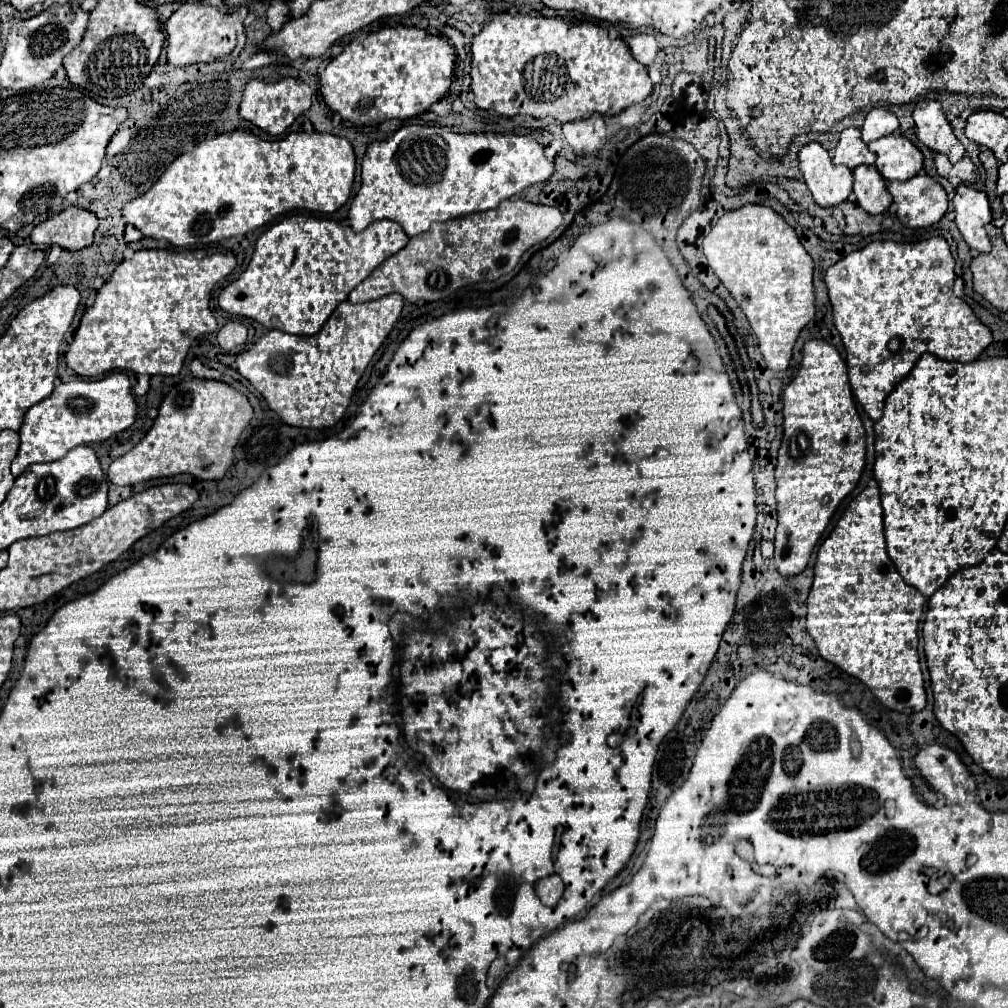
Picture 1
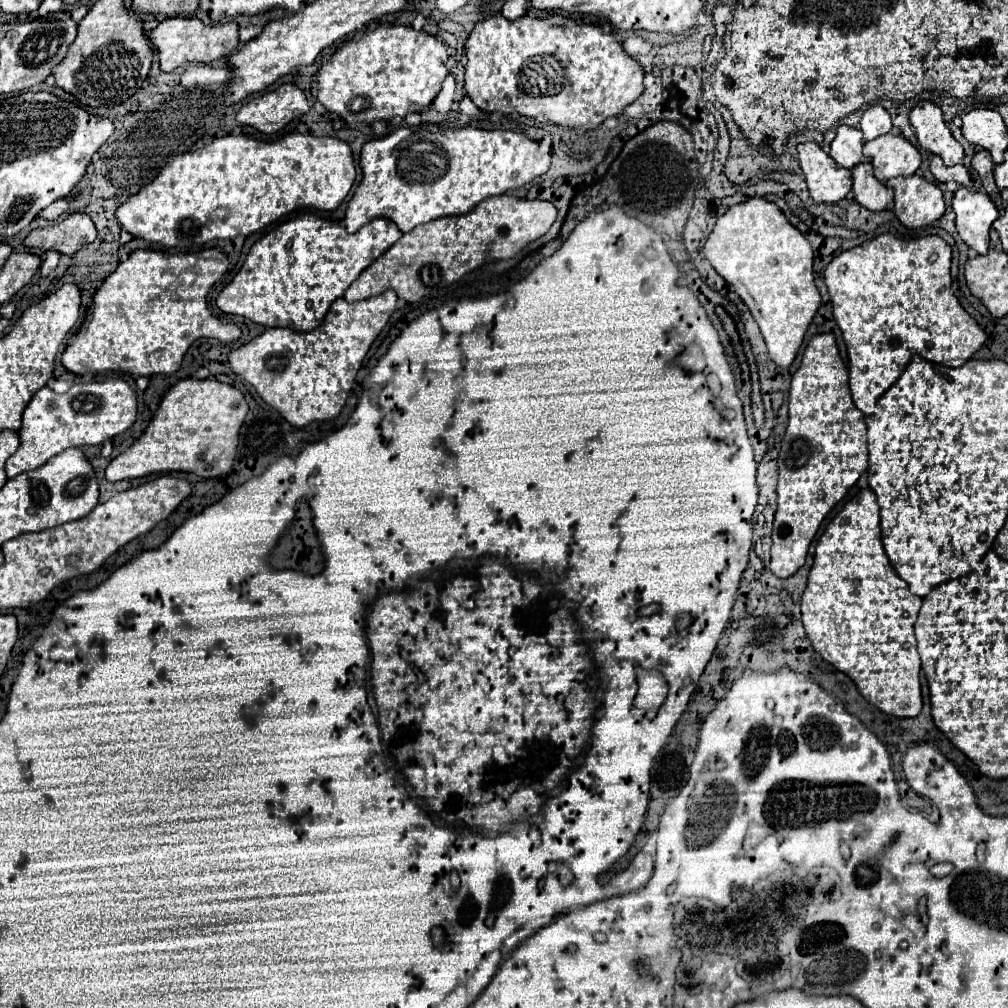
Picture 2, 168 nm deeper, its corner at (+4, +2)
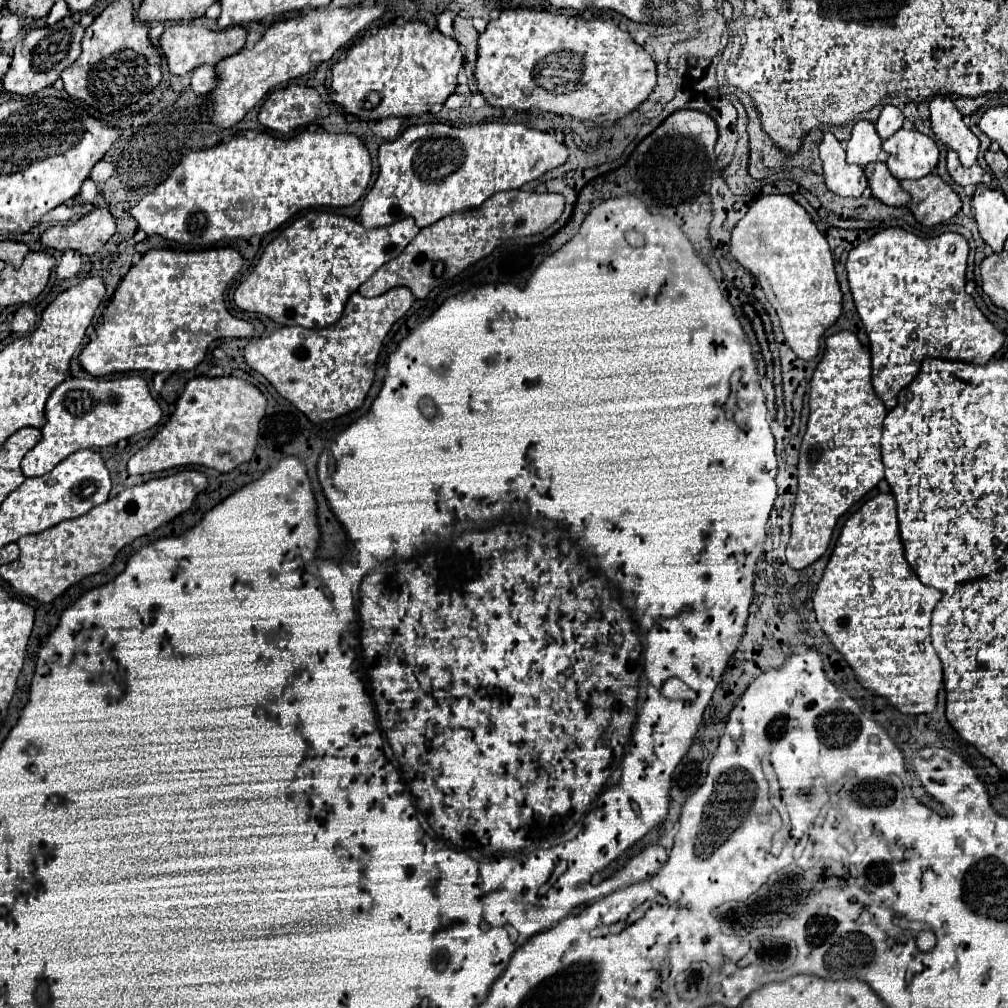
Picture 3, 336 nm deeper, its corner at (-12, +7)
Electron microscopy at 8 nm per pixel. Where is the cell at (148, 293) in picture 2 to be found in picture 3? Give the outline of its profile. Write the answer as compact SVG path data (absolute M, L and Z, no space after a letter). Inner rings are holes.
M232 247L206 249L206 251L172 251L150 249L134 263L114 293L114 315L96 329L96 339L90 341L80 353L80 365L94 377L116 371L190 371L202 363L206 349L212 341L222 337L252 337L254 325L242 319L228 319L224 305L224 289L228 281L242 269L242 255Z

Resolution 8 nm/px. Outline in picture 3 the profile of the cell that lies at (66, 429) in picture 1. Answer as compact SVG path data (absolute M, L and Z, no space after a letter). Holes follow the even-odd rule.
M128 375L128 377L112 379L112 381L70 377L62 385L58 385L48 399L48 403L46 403L46 425L42 427L42 439L22 459L22 473L24 473L24 477L40 477L44 473L50 473L68 455L72 455L80 449L98 449L98 447L116 445L120 439L128 439L128 437L136 435L140 431L154 427L160 421L160 417L162 417L160 405L152 399L146 381L138 375Z

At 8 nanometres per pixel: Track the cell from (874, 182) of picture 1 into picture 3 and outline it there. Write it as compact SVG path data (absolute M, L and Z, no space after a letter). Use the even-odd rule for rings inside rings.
M870 163L864 169L868 177L868 185L872 189L872 195L878 197L884 205L890 207L902 207L908 203L910 195L900 187L898 179L892 177L886 163Z

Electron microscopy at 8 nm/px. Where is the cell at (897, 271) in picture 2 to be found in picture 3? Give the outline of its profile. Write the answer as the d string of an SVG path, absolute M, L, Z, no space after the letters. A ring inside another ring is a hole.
M888 227L850 251L846 261L848 283L860 319L870 337L872 385L886 409L896 407L898 393L912 383L924 357L986 365L1004 345L1004 335L982 315L974 299L964 291L968 251L968 241L960 233L944 233L922 239L900 227Z

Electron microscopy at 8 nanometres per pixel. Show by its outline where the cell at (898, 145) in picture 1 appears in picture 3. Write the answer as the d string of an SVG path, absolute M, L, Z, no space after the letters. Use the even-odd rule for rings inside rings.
M900 129L890 139L882 141L882 149L890 155L886 165L896 179L920 179L938 163L938 147L934 139L920 131Z

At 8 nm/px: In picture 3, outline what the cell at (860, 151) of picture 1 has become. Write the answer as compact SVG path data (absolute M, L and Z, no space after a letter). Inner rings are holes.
M858 121L846 145L846 161L856 163L860 167L874 161L886 161L886 153L882 151L880 145L882 139L878 137L874 125L870 121Z

